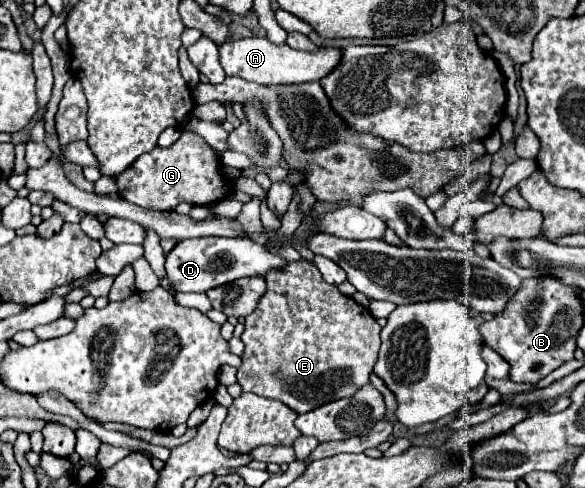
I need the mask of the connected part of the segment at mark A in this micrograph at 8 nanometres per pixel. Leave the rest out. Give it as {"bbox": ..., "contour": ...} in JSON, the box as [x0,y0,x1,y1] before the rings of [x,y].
{"bbox":[219,38,339,84],"contour":[[[241,38],[233,42],[225,42],[219,46],[219,60],[227,76],[239,76],[255,84],[299,84],[321,80],[327,76],[339,62],[337,48],[321,48],[315,54],[293,50],[289,46],[275,46],[267,38]]]}

